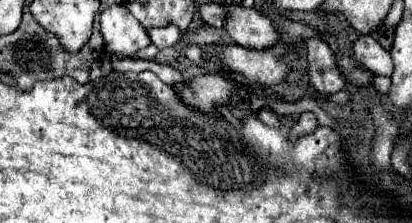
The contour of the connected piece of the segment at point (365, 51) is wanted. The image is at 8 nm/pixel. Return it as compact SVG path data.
M361 35L355 45L353 45L355 61L373 71L375 75L385 75L391 77L393 73L393 61L391 53L385 51L371 35Z

